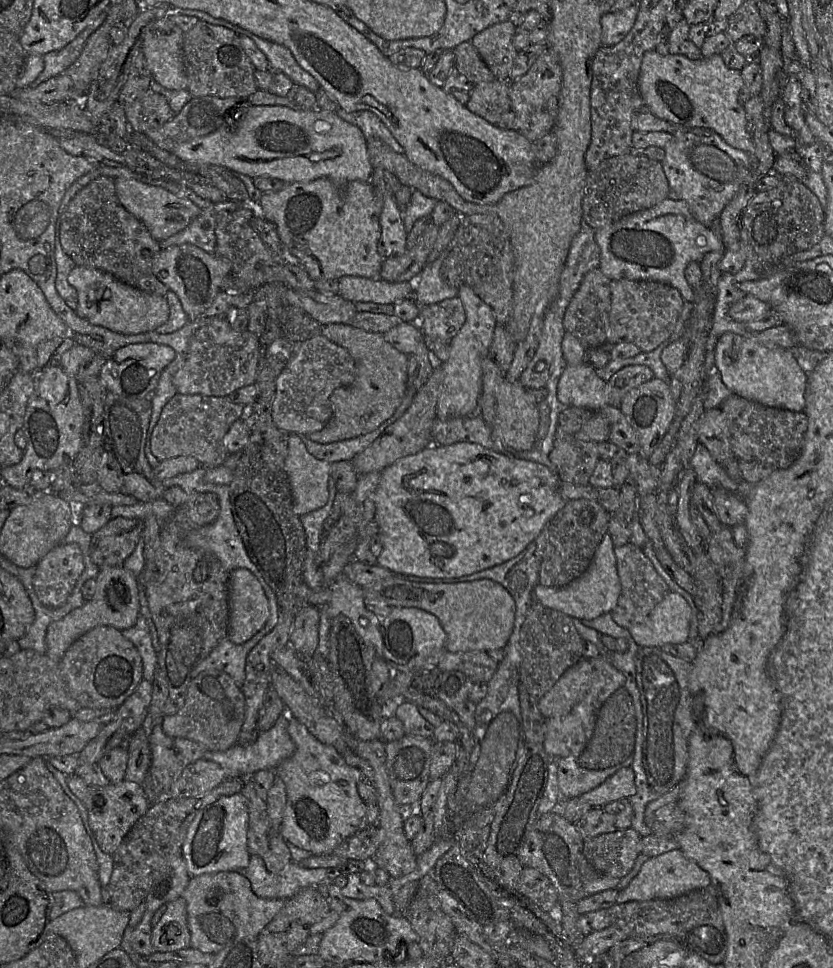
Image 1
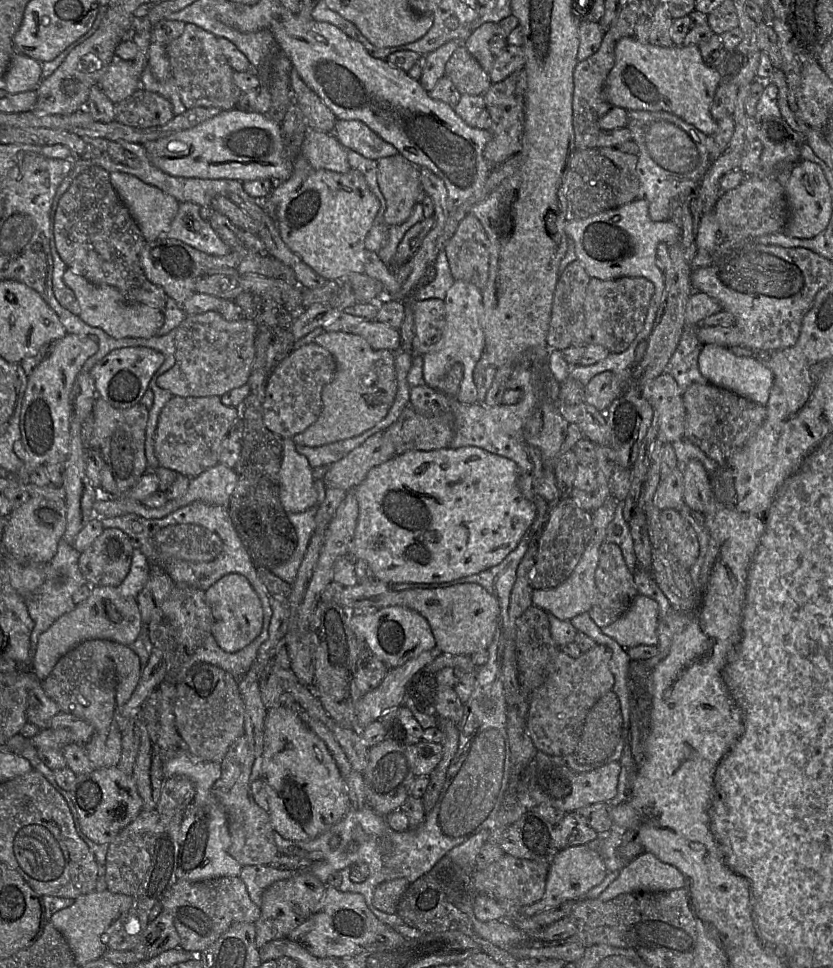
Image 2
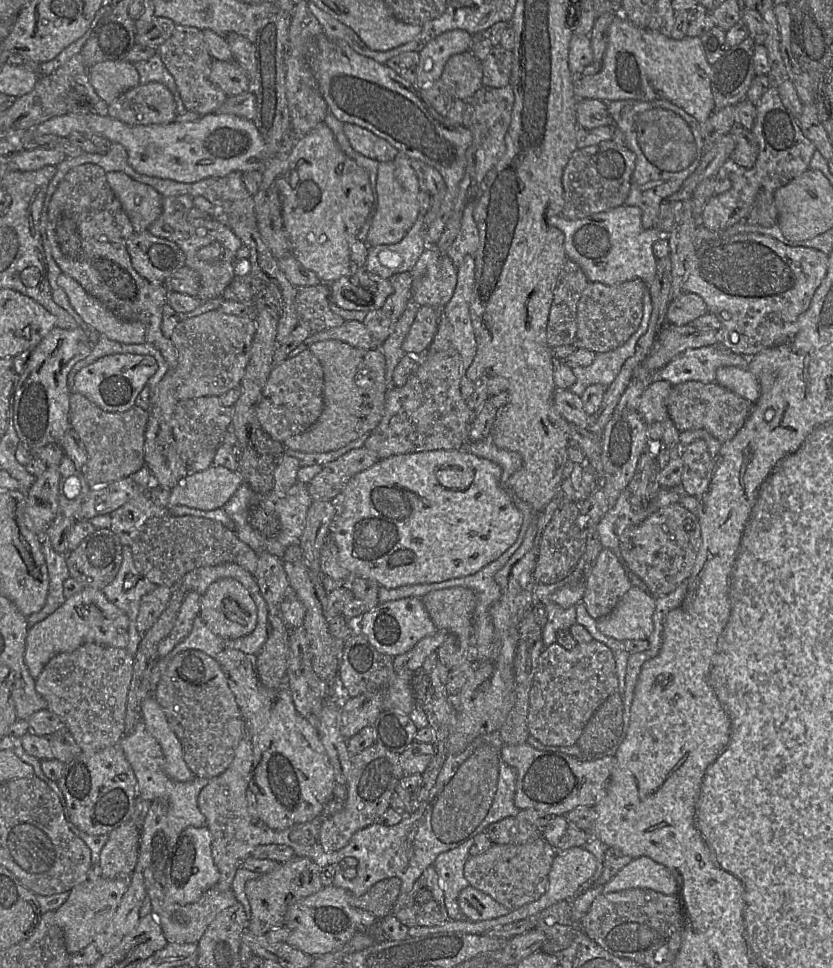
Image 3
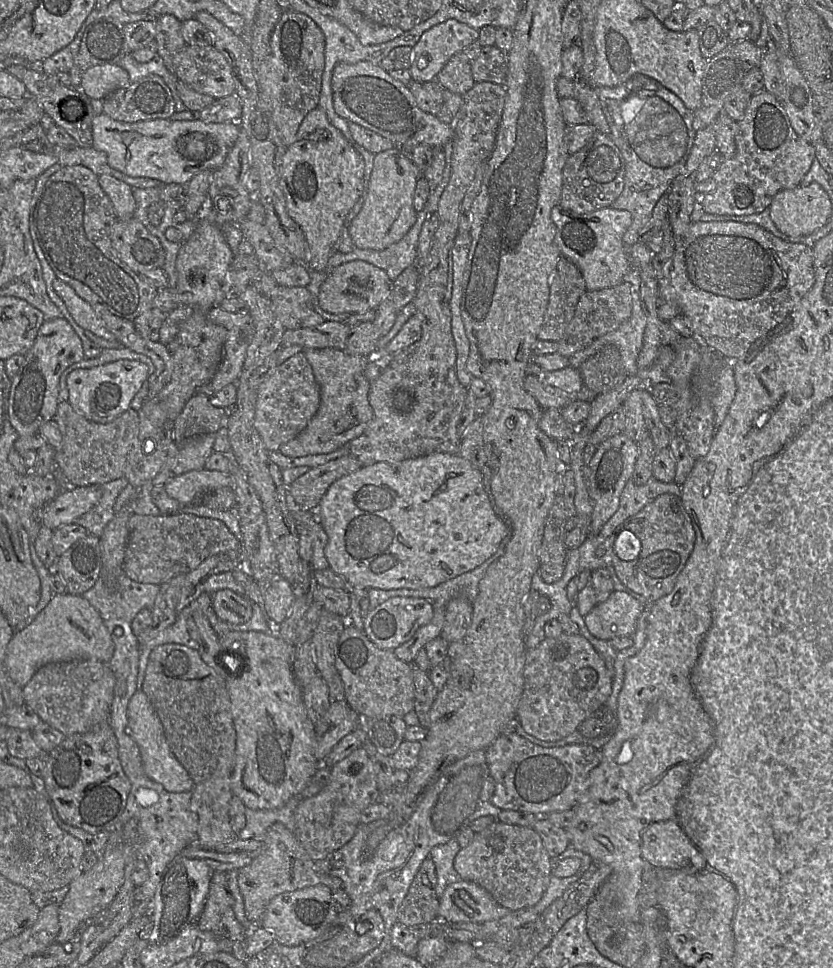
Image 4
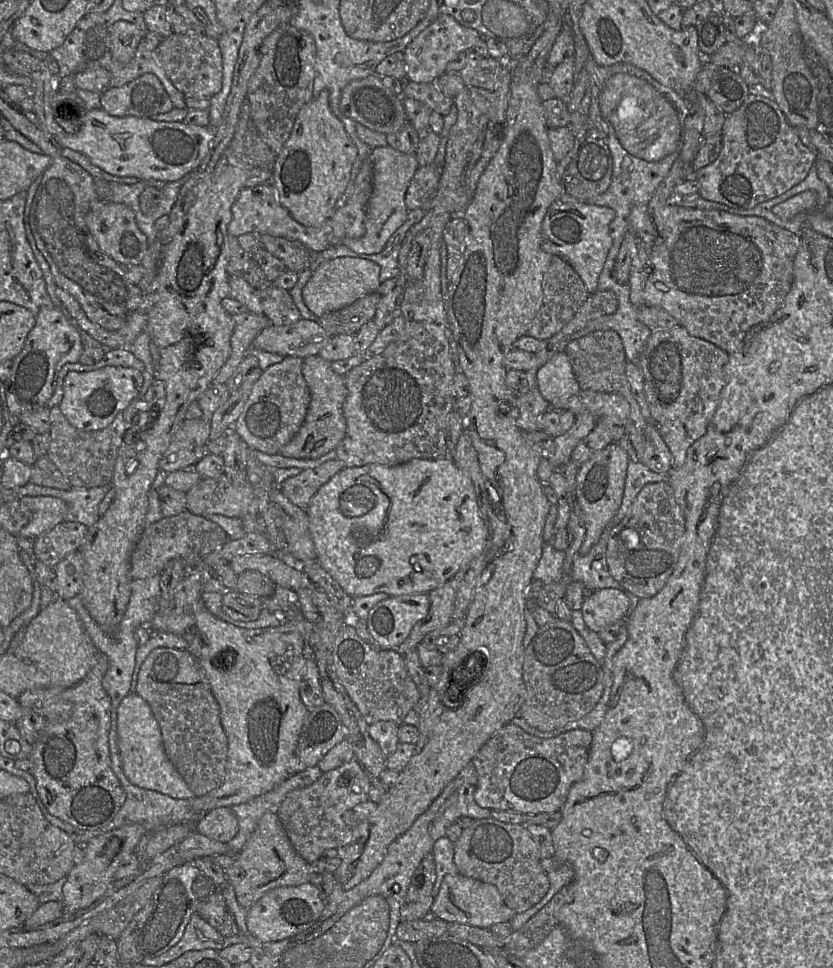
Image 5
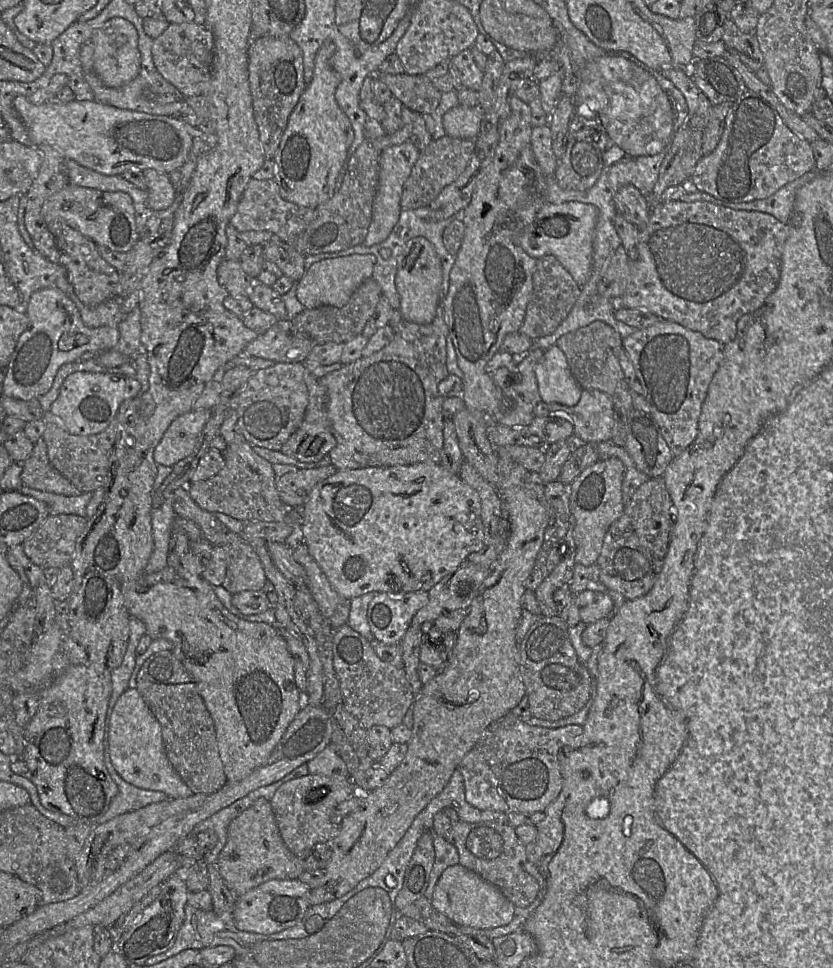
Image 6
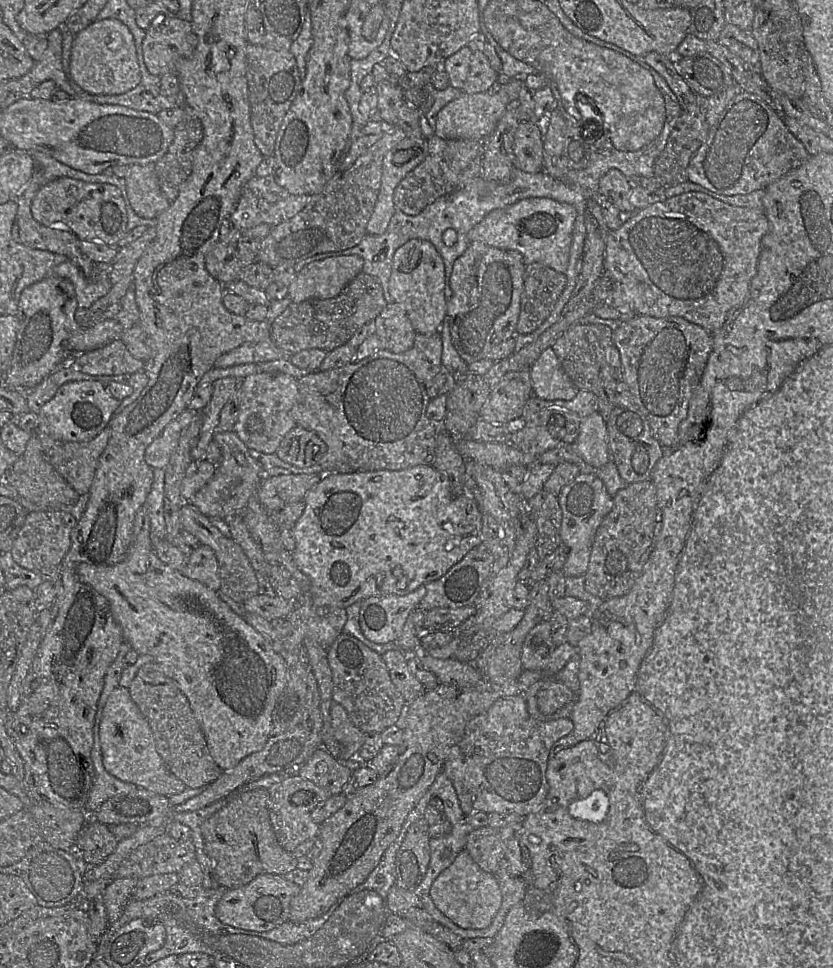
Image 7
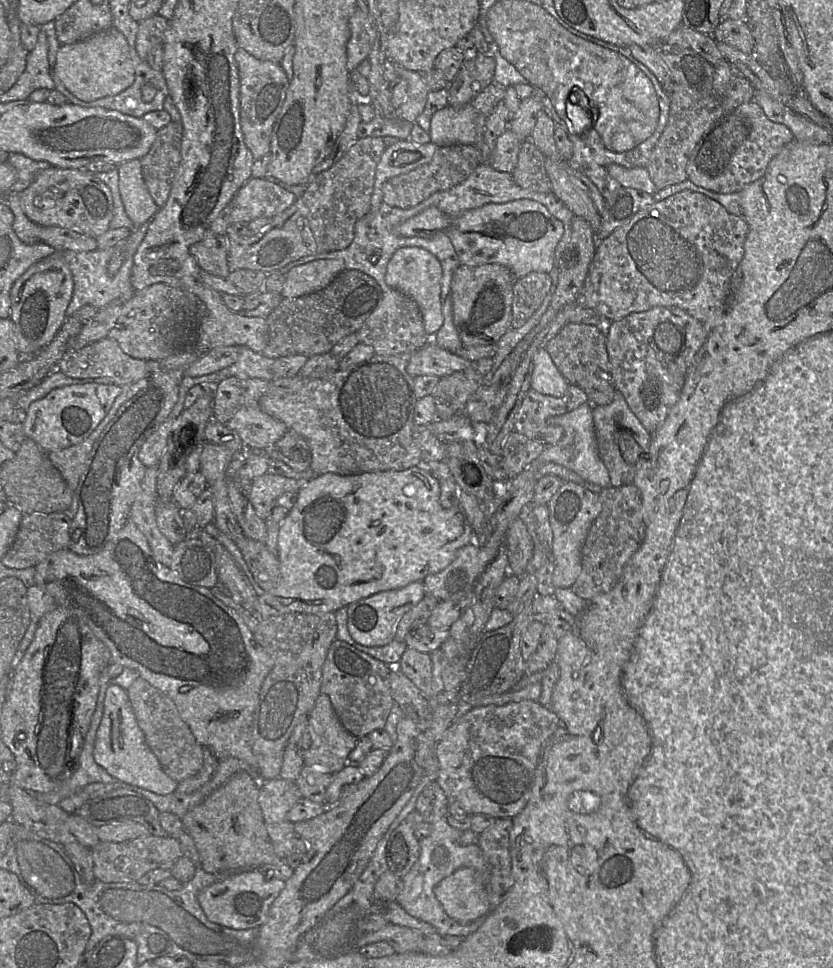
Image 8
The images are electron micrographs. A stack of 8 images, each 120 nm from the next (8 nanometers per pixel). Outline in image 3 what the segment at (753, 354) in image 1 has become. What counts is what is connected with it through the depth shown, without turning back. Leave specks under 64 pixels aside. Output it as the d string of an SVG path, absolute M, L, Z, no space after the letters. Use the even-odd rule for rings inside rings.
M721 366L716 370L716 383L753 404L760 396L758 380L747 368Z

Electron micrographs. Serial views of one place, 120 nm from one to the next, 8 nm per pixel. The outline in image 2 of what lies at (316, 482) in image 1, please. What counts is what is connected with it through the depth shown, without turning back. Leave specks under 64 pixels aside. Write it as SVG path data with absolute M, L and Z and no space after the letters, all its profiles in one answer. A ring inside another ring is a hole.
M284 438L279 495L287 513L303 512L316 504L312 470L308 459L296 451L292 438Z

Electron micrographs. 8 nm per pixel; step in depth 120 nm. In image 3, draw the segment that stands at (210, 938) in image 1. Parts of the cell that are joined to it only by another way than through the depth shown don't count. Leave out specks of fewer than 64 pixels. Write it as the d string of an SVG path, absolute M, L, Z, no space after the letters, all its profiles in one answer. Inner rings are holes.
M156 877L145 880L145 887L151 900L152 914L156 916L168 943L198 943L216 916L237 901L232 889L223 891L214 886L204 892L196 902L179 905L169 900L165 885Z

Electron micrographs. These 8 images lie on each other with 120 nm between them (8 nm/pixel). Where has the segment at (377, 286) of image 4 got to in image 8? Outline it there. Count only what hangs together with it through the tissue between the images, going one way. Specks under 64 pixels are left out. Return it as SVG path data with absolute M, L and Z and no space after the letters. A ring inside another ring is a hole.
M316 259L290 269L285 274L285 283L281 291L283 298L294 298L311 294L327 287L343 270L345 265L339 259Z

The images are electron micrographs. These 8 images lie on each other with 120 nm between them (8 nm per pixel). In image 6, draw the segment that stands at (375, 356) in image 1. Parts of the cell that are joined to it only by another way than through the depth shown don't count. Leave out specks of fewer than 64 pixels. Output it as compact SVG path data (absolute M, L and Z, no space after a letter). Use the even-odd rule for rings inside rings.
M306 371L308 406L297 430L284 443L280 452L303 463L323 459L336 446L327 414L327 392L319 379Z

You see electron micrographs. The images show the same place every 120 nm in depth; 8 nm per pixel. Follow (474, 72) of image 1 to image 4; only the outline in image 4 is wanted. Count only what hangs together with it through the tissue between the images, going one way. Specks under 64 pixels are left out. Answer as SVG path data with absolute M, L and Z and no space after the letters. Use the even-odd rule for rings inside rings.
M462 53L453 56L438 73L436 81L444 89L463 96L475 84L471 71L471 62Z

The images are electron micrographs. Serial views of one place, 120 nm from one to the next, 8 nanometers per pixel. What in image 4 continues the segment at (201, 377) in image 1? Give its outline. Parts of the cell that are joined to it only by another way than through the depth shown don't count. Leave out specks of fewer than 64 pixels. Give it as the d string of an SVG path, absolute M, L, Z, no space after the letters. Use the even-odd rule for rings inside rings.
M220 306L212 308L207 313L207 319L227 330L223 357L217 371L213 378L199 390L199 393L209 397L226 385L237 382L243 369L247 348L255 333L255 327L249 314L227 312Z

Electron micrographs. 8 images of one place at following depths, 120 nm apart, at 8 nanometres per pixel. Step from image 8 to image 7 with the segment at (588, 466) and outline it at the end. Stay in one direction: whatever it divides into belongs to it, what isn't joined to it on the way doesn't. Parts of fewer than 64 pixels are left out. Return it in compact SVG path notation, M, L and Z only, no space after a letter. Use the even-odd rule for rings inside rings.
M594 411L580 421L579 434L572 449L588 464L602 467L610 460L606 421Z

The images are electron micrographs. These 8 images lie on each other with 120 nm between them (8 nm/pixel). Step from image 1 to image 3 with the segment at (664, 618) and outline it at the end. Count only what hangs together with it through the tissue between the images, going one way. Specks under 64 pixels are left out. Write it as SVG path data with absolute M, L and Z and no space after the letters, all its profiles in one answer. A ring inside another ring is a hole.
M632 586L606 616L597 619L598 630L619 641L647 640L654 629L655 598Z

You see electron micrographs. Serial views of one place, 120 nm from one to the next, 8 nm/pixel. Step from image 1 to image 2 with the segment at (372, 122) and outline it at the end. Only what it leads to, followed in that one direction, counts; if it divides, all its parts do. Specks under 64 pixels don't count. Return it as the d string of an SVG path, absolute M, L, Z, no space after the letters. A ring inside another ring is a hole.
M337 119L333 133L346 149L354 150L369 159L378 160L399 153L391 143L360 120Z

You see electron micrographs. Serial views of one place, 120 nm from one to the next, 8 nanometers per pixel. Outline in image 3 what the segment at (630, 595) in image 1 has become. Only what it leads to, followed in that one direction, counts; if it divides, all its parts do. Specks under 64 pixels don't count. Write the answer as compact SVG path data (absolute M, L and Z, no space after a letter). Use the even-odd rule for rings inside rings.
M603 548L586 578L582 602L588 614L597 620L608 615L632 586L618 557Z

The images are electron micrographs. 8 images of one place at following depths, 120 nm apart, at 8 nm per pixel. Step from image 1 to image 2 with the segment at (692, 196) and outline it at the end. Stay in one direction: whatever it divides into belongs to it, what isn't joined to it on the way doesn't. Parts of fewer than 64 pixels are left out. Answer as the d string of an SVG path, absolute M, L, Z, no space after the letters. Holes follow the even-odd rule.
M629 110L627 127L639 147L637 175L640 182L636 199L645 199L649 204L649 216L653 221L671 218L671 202L680 196L689 196L696 191L711 165L707 149L708 135L675 114L666 111Z

